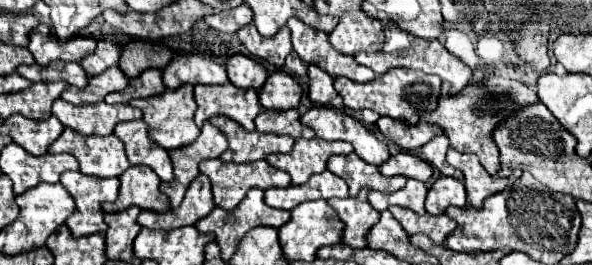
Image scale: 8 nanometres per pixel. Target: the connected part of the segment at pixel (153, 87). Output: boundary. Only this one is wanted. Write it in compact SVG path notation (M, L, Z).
M149 68L139 78L131 78L129 86L125 90L107 94L105 102L107 104L121 104L121 102L129 102L133 98L149 98L149 96L163 94L163 92L165 92L165 86L161 80L161 70Z

